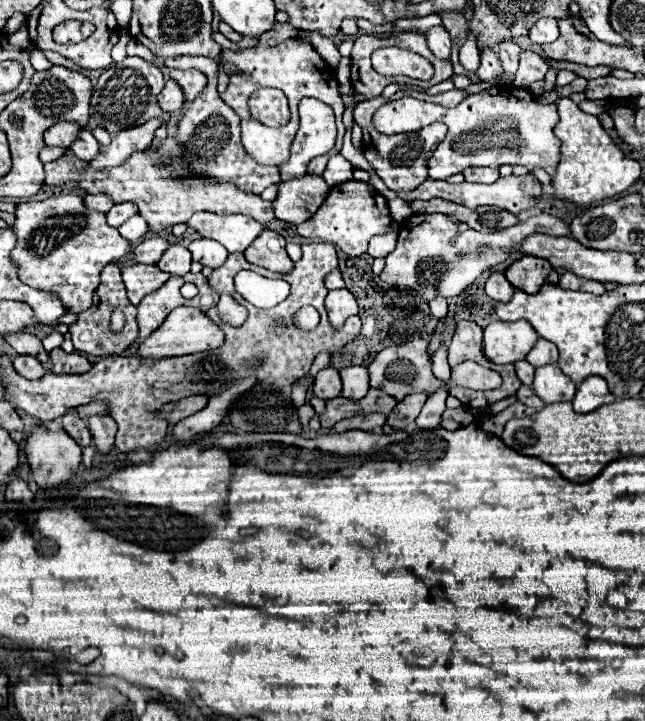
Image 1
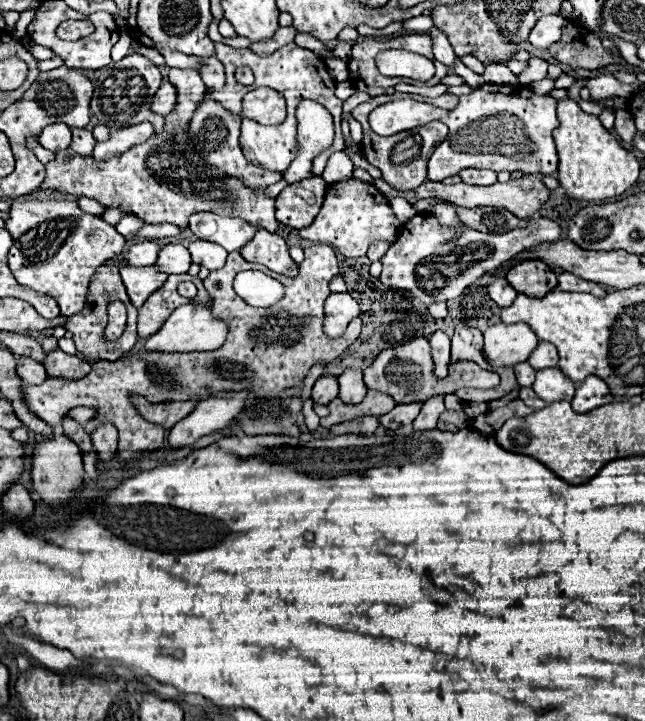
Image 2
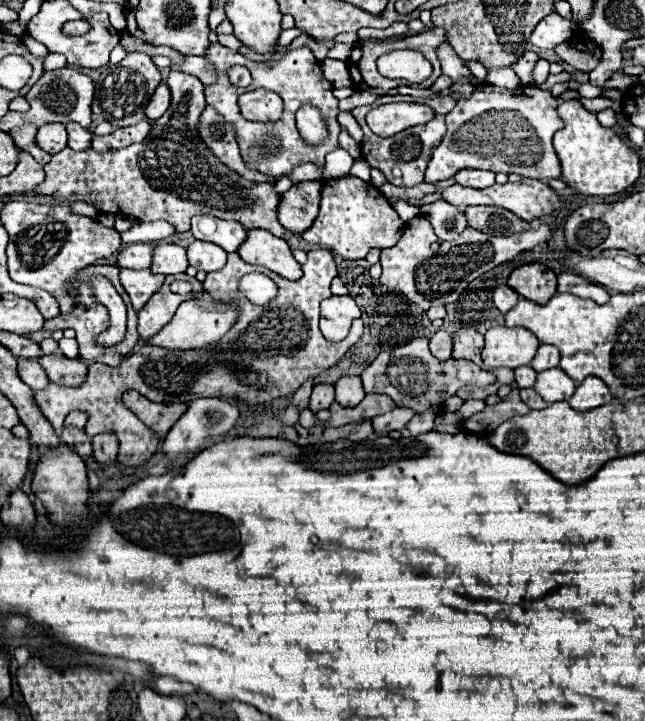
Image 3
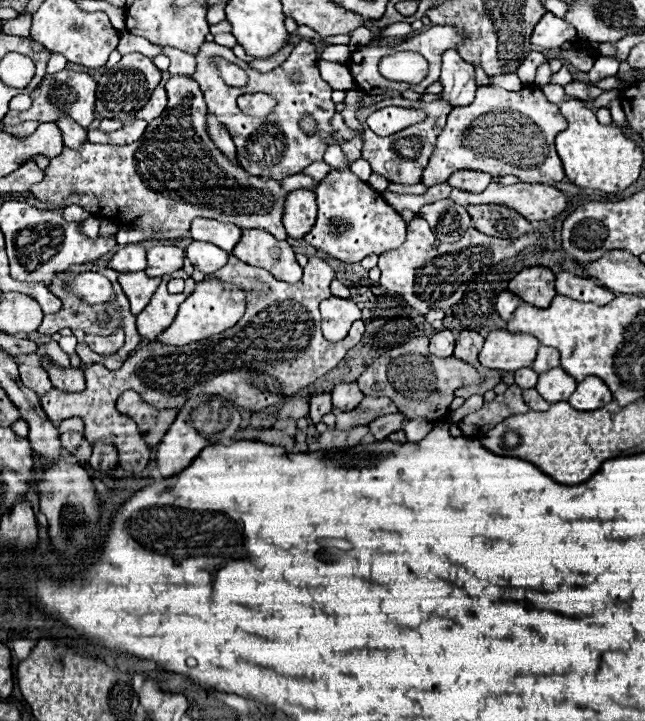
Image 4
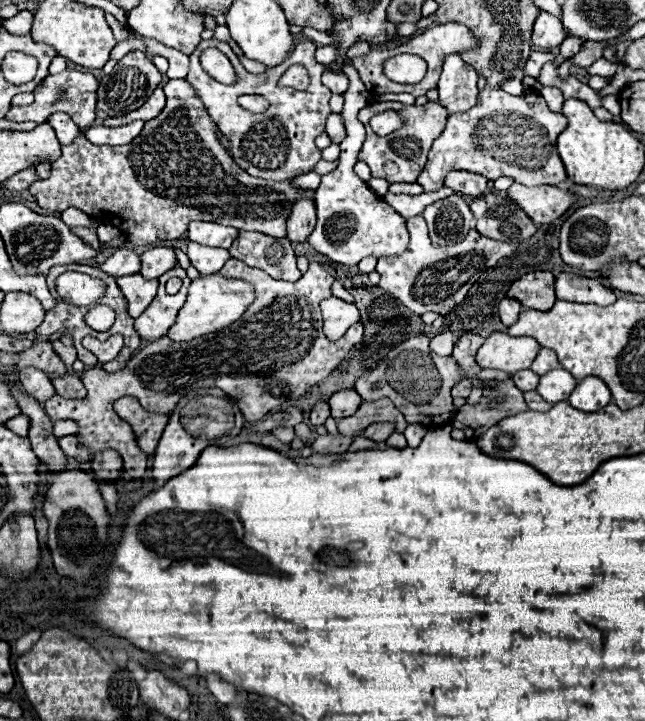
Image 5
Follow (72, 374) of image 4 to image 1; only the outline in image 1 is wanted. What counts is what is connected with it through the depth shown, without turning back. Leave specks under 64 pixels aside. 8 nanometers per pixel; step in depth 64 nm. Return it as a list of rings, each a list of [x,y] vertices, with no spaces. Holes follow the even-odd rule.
[[[56,348],[50,352],[50,372],[56,374],[78,374],[78,372],[88,372],[88,368],[92,368],[92,364],[80,356],[80,354],[66,354],[64,350]]]

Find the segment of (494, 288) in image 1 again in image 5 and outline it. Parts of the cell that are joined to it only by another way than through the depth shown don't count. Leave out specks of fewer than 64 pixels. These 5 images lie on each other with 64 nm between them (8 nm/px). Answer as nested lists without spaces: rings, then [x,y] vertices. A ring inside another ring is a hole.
[[[504,298],[498,308],[500,308],[500,320],[502,320],[502,324],[504,326],[512,326],[516,322],[516,316],[522,310],[522,304],[516,302],[516,300],[512,300],[512,298]]]

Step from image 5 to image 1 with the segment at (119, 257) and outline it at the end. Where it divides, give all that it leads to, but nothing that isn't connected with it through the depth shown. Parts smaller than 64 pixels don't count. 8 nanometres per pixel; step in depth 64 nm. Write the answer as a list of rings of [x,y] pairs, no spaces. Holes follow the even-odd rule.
[[[156,236],[156,238],[148,238],[148,240],[144,240],[142,244],[138,244],[134,250],[132,250],[132,254],[134,254],[134,260],[138,262],[138,264],[156,264],[158,260],[160,260],[160,256],[162,256],[162,252],[168,248],[170,244],[164,240],[164,238],[160,238],[160,236]]]

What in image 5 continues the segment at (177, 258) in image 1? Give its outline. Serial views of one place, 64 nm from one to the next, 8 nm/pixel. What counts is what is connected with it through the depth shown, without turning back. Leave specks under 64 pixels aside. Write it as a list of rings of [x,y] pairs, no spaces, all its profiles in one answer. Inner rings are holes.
[[[152,248],[140,256],[140,276],[158,278],[176,266],[176,256],[170,248]]]

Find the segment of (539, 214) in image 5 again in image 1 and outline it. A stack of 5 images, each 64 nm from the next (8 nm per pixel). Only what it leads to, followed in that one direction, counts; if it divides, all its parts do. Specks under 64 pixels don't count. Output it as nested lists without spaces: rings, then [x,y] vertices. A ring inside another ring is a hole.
[[[376,174],[370,176],[370,186],[374,186],[382,196],[386,196],[388,200],[394,198],[404,198],[408,202],[420,198],[420,200],[428,200],[428,198],[442,198],[442,200],[452,200],[456,204],[464,204],[466,208],[478,208],[480,204],[492,204],[492,206],[498,206],[498,208],[504,208],[512,214],[520,214],[524,210],[530,210],[538,204],[538,200],[544,196],[544,190],[542,190],[542,184],[532,176],[532,174],[526,174],[526,176],[508,176],[508,178],[498,178],[494,184],[472,184],[472,182],[462,182],[462,184],[448,184],[444,180],[426,180],[424,184],[420,184],[420,188],[409,192],[396,192],[390,190]]]

